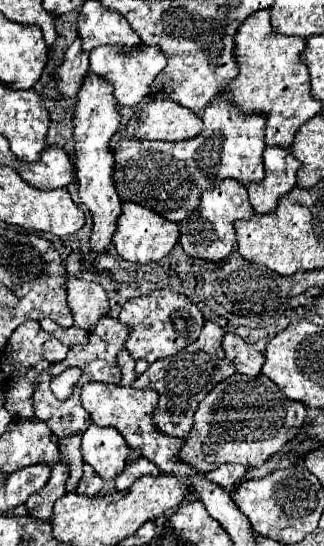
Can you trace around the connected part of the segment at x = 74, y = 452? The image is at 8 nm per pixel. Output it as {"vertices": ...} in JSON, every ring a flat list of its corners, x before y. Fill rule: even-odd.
{"vertices":[[73,434,67,438,59,438,57,440,59,446,59,456,61,462,67,466,69,478,65,482,65,490,67,492,75,492,77,484,81,480,83,474,83,458,81,458,81,434]]}

